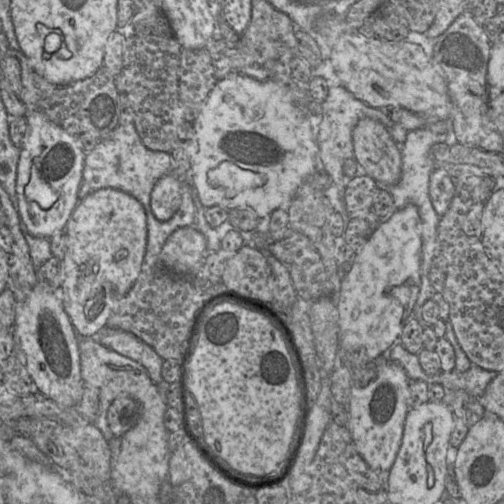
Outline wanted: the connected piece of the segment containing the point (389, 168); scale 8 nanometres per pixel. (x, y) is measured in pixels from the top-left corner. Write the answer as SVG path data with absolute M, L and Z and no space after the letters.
M362 118L352 132L353 154L375 182L395 184L402 171L400 146L379 121Z

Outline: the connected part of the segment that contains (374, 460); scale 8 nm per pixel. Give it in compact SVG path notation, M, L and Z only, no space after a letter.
M388 360L366 386L352 385L348 406L348 426L352 443L367 465L382 476L387 491L388 470L399 451L404 423L409 410L410 378L396 362Z

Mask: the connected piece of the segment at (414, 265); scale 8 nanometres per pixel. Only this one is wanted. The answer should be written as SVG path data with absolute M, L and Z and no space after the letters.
M408 203L403 208L395 211L386 222L381 222L377 229L372 233L372 235L368 238L366 243L360 249L360 251L355 255L352 262L351 270L341 279L337 304L340 349L342 349L343 351L363 351L369 359L375 359L379 355L384 354L387 349L394 343L394 341L400 337L403 327L414 308L421 286L421 249L421 221L418 209L412 203Z

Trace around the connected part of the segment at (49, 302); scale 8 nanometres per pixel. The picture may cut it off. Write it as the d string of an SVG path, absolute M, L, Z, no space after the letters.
M37 284L25 300L16 302L13 326L15 347L25 354L25 366L39 393L61 407L76 407L82 399L78 334L53 289Z

